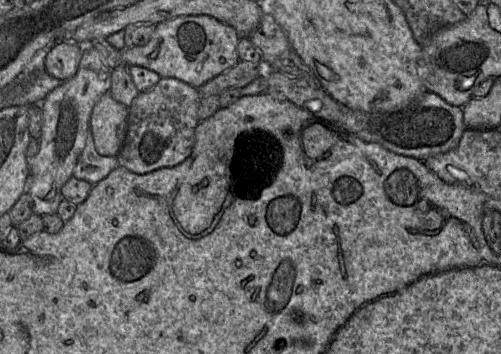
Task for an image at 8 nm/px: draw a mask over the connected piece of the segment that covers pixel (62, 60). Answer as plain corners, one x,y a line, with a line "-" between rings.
73,42
57,43
45,57
44,70
61,81
72,78
78,70
83,47

